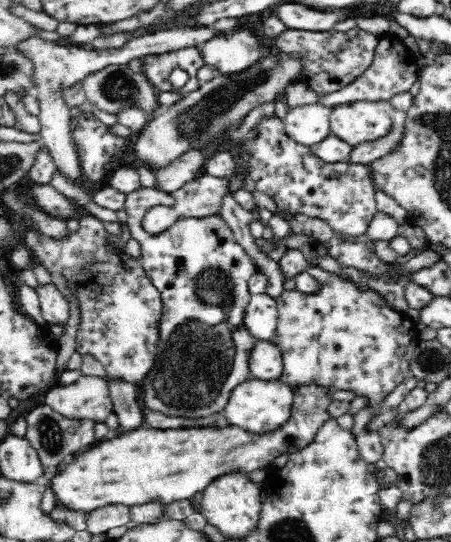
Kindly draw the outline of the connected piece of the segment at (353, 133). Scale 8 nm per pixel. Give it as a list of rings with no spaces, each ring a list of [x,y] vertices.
[[[368,101],[350,103],[333,108],[330,112],[330,135],[344,140],[351,147],[360,143],[369,143],[386,136],[393,127],[396,109],[388,101],[370,103]]]

